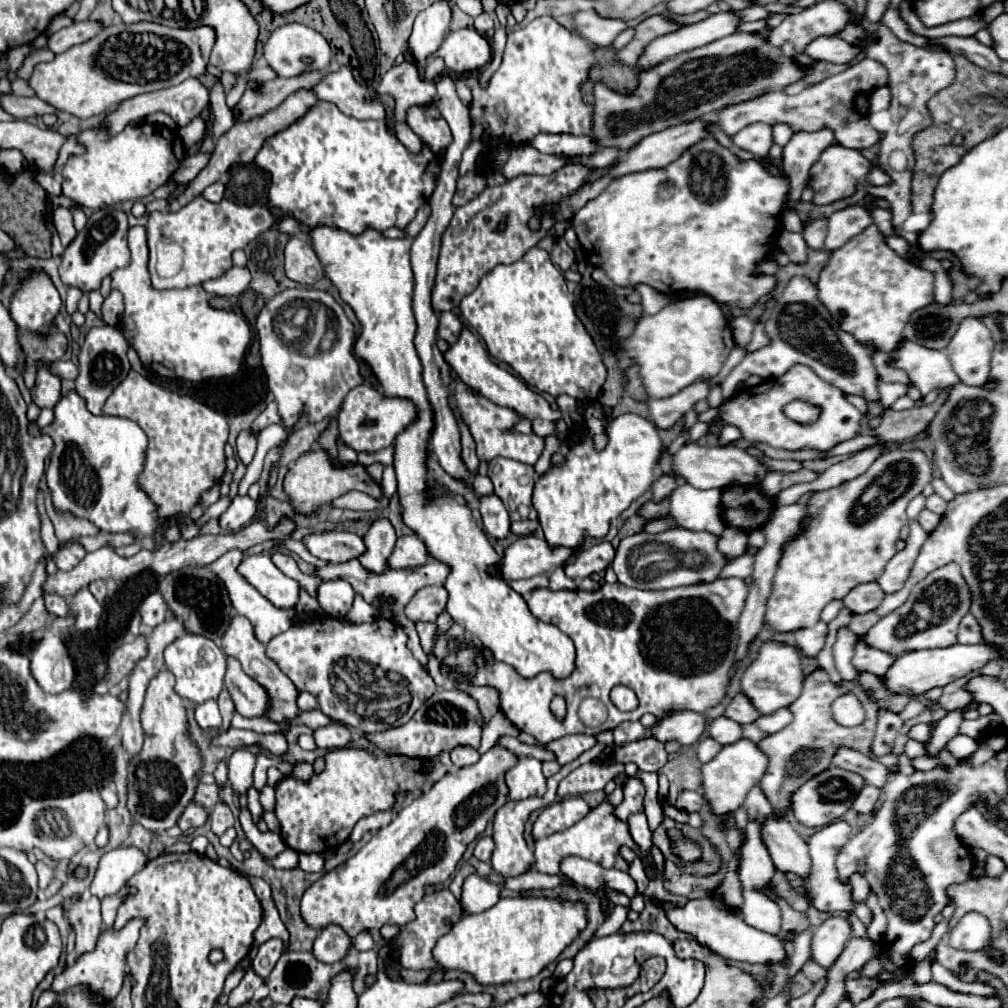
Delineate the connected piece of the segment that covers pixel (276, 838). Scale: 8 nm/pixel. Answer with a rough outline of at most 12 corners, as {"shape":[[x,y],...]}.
{"shape":[[240,808],[246,836],[266,860],[276,858],[288,844],[276,832],[262,832],[250,812]]}

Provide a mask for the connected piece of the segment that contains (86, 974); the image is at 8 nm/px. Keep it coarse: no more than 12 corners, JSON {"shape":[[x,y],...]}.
{"shape":[[144,918],[120,930],[104,926],[96,948],[54,978],[64,992],[90,984],[104,1000],[116,998],[126,976],[126,954]]}

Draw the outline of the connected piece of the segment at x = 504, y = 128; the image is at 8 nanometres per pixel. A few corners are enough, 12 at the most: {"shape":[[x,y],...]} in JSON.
{"shape":[[552,16],[508,32],[472,92],[472,140],[592,134],[594,48]]}

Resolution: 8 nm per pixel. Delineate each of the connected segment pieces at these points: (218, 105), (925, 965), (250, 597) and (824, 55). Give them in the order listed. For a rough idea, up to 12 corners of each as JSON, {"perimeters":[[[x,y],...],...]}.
{"perimeters":[[[220,96],[212,98],[214,138],[234,126],[236,114]],[[930,953],[914,968],[914,979],[920,983],[932,980]],[[230,550],[210,568],[232,606],[268,644],[296,622],[294,610],[272,606],[238,574],[244,554]],[[870,32],[858,42],[824,36],[810,42],[814,60],[850,64],[876,38]]]}

